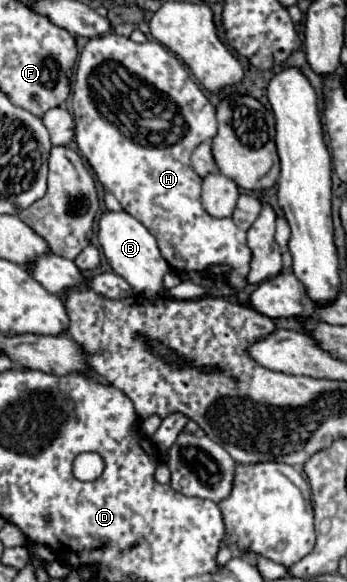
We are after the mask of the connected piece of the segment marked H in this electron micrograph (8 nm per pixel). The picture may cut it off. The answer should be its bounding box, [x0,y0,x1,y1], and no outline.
[71,34,251,290]

